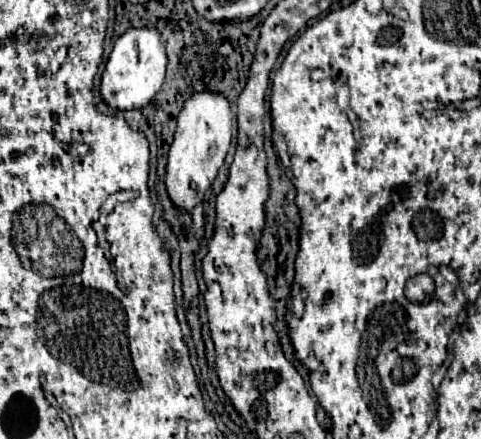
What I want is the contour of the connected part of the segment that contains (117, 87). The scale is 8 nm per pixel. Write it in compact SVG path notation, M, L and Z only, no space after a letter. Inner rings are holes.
M146 27L128 29L124 35L116 39L106 69L102 73L102 87L100 87L102 99L112 109L120 109L120 111L146 107L164 83L166 65L168 65L166 47L156 29L146 29Z

